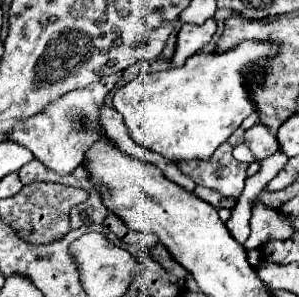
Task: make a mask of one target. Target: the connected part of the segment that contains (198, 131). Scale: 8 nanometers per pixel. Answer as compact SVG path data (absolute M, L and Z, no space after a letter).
M213 19L203 25L183 25L171 57L171 65L179 69L165 69L157 73L141 71L113 95L113 109L123 115L123 123L133 141L173 163L193 159L207 161L215 149L233 135L245 117L255 111L247 97L247 85L241 71L251 61L271 57L271 53L275 53L275 45L255 41L245 41L221 55L199 53L211 41L215 29L217 25Z

